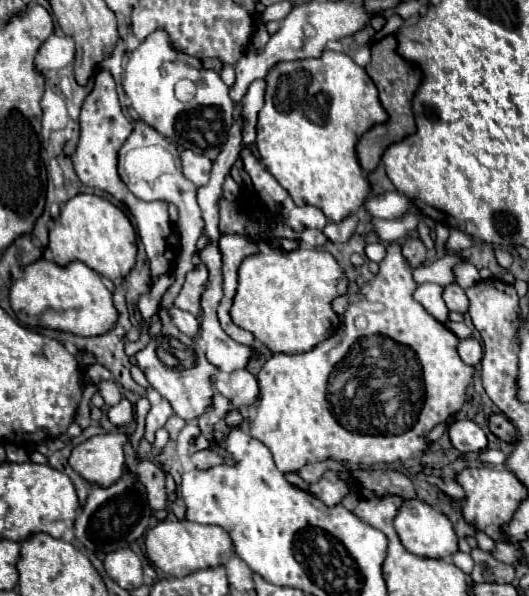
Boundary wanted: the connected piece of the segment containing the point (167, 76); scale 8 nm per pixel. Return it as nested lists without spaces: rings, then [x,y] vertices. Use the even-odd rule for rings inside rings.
[[[157,30],[149,34],[139,48],[129,56],[125,74],[123,74],[123,88],[129,100],[133,100],[133,110],[139,118],[161,132],[169,142],[181,144],[183,148],[191,148],[211,160],[219,154],[219,148],[227,142],[227,132],[233,124],[233,100],[227,96],[229,88],[223,84],[215,70],[205,70],[199,60],[179,54],[171,48],[167,34]],[[189,78],[197,84],[197,94],[191,102],[179,102],[173,94],[173,86],[181,80]],[[135,88],[135,90],[129,90]]]

